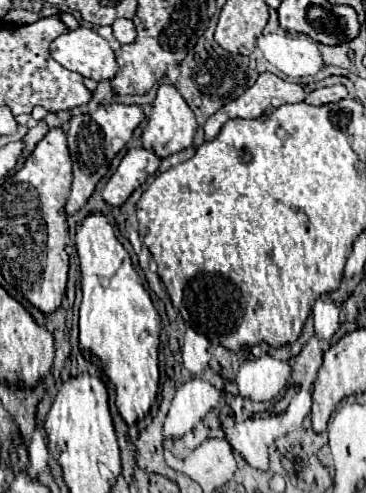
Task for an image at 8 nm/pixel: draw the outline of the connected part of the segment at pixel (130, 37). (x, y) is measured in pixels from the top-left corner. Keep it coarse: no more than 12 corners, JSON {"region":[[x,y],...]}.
{"region":[[115,20],[113,34],[119,44],[137,36],[131,20]]}

